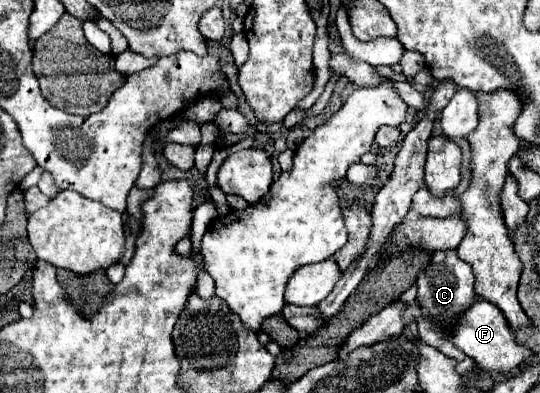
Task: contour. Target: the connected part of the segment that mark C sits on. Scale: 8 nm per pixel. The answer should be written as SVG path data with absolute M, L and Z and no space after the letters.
M455 250L435 252L429 266L421 270L421 274L417 278L417 288L419 288L417 302L419 302L419 308L421 308L421 314L423 314L423 316L417 318L421 342L437 348L439 352L443 352L449 358L465 360L463 352L459 352L459 348L455 348L455 344L451 340L451 334L453 334L453 324L457 322L457 318L467 308L471 308L475 298L479 298L477 292L475 292L475 278L473 278L471 266L467 262L459 260Z

